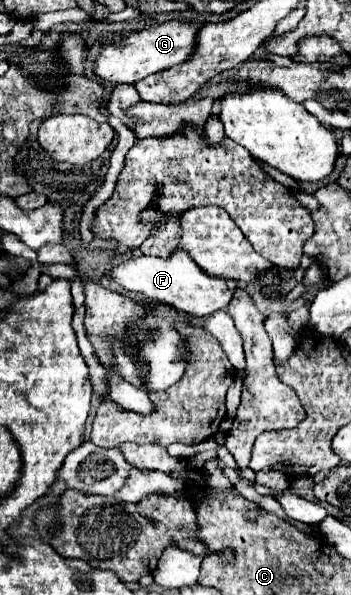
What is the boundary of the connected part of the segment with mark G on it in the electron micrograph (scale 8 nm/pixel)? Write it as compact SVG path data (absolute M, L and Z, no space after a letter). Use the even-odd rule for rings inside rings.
M171 20L163 24L153 24L141 32L133 32L127 38L109 44L101 50L101 54L95 58L93 74L109 84L135 84L145 76L185 62L195 48L195 34L199 32L199 28L199 22Z

